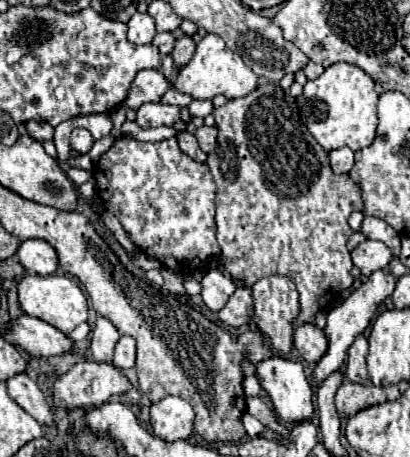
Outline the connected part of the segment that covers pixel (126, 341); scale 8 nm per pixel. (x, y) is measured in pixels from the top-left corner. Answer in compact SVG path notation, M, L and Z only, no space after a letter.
M121 336L115 346L113 366L121 370L129 370L135 366L135 340L131 336Z

